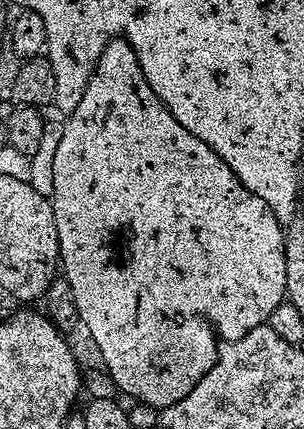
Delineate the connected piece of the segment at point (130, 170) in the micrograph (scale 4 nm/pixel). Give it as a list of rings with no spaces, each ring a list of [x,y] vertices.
[[[115,37],[101,50],[101,58],[93,69],[83,95],[79,99],[79,107],[71,111],[64,118],[63,137],[55,152],[54,161],[54,193],[53,214],[55,215],[55,231],[59,239],[59,269],[66,283],[71,287],[71,295],[75,295],[77,320],[89,332],[95,348],[101,352],[101,361],[109,368],[109,377],[134,402],[150,405],[158,411],[164,411],[170,405],[179,403],[187,391],[197,382],[197,369],[209,361],[209,357],[217,357],[213,351],[213,325],[225,333],[225,343],[238,341],[247,331],[266,324],[269,316],[286,300],[285,280],[287,267],[285,266],[285,231],[275,219],[271,207],[259,199],[215,155],[203,139],[191,135],[179,119],[167,111],[167,107],[151,91],[146,81],[141,81],[141,69],[137,69],[137,61],[133,61],[133,48],[123,37]]]

